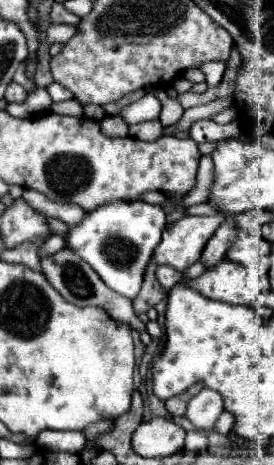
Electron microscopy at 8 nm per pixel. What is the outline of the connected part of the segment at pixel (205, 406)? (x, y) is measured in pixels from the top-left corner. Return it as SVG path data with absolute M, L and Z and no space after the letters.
M204 388L188 404L188 420L200 430L212 430L218 416L224 412L224 400L216 390Z

